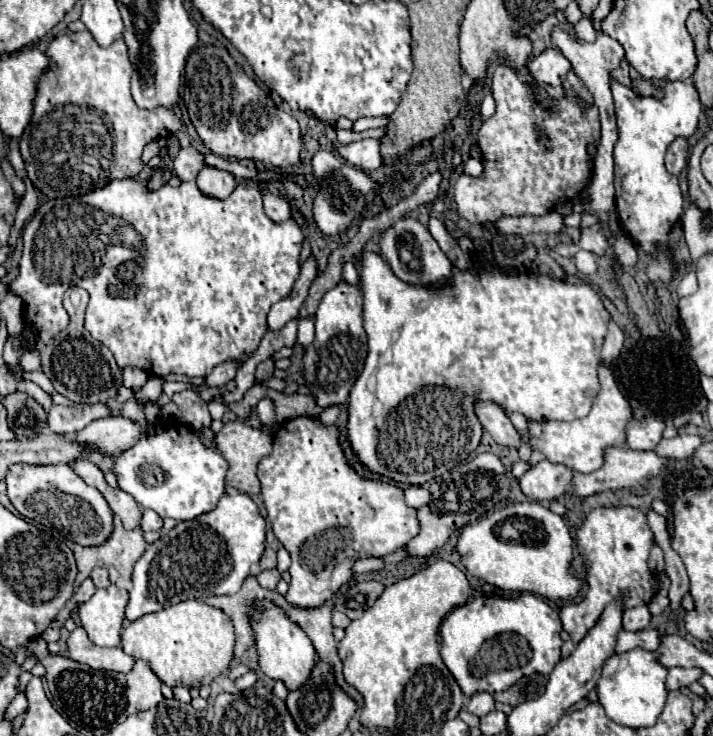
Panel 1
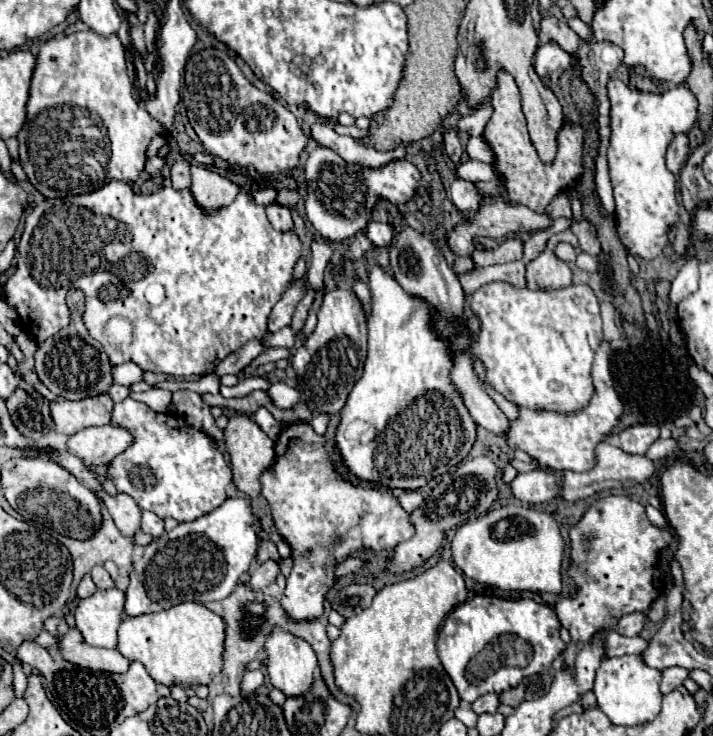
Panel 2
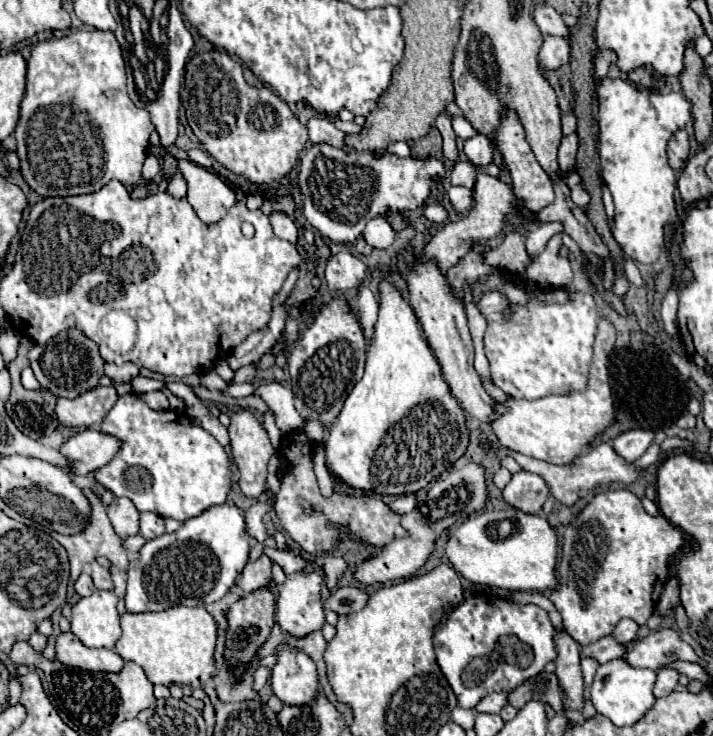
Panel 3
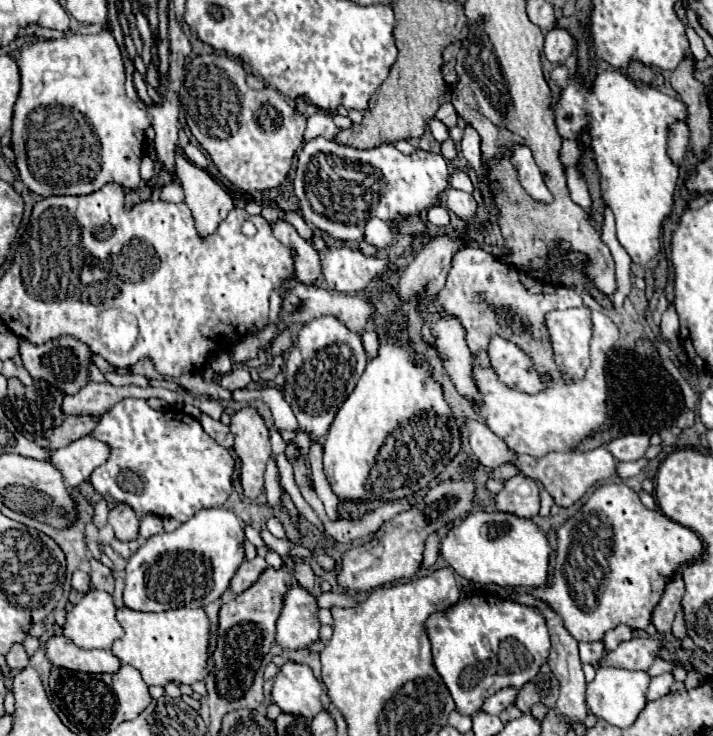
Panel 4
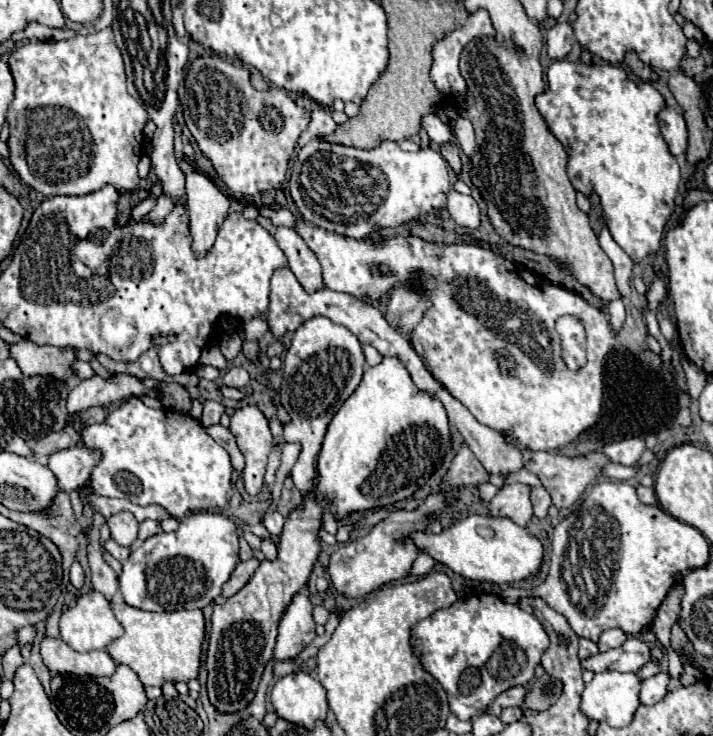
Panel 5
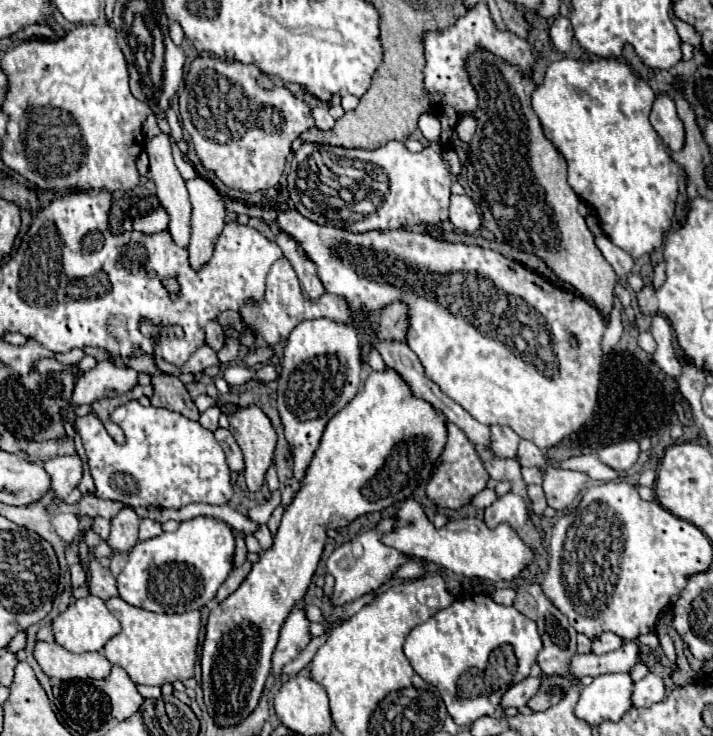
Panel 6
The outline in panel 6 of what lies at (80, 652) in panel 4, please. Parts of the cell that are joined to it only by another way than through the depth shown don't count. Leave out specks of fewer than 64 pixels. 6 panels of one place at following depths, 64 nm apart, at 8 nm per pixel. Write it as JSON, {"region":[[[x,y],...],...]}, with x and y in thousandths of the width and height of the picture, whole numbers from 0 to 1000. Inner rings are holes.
{"region":[[[53,872],[48,891],[59,910],[70,921],[104,924],[104,921],[146,921],[157,910],[157,902],[143,886],[104,889],[79,872]]]}

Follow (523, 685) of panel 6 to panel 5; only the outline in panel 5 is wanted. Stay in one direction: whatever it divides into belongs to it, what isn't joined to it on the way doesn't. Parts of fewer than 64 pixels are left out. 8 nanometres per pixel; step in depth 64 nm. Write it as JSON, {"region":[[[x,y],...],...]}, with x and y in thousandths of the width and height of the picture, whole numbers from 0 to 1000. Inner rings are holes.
{"region":[[[721,932],[721,935],[712,935],[712,938],[704,940],[701,946],[696,946],[696,951],[690,951],[690,957],[684,959],[687,970],[698,973],[698,967],[704,967],[704,965],[712,962],[712,959],[729,959],[729,957],[735,954],[738,940],[741,940],[738,932]]]}

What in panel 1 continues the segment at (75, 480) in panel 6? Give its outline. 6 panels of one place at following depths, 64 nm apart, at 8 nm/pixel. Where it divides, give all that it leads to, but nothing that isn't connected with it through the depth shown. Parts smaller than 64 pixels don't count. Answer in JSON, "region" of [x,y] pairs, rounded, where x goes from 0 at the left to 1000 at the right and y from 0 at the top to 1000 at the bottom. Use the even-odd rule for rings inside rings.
{"region":[[[154,563],[146,571],[132,571],[118,584],[112,584],[107,590],[107,601],[123,603],[143,620],[165,620],[185,609],[196,592],[199,582],[194,573],[168,563]]]}

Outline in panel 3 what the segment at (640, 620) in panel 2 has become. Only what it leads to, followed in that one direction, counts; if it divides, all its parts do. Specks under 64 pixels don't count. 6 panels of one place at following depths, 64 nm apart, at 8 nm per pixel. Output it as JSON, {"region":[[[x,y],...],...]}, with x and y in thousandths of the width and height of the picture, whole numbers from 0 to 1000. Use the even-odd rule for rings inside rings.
{"region":[[[875,840],[875,842],[870,842],[867,845],[867,851],[861,853],[861,867],[867,870],[867,872],[884,872],[884,870],[889,870],[892,867],[892,859],[895,859],[895,848],[889,845],[889,842],[884,842],[884,840]]]}

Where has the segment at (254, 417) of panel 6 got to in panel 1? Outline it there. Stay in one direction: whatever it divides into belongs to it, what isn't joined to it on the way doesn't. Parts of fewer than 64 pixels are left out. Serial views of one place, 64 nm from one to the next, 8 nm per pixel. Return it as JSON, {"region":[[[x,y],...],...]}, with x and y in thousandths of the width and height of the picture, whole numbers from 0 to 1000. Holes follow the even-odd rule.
{"region":[[[325,571],[311,579],[309,587],[300,590],[300,606],[303,611],[320,625],[320,641],[317,641],[317,658],[331,663],[334,668],[351,671],[353,677],[365,671],[365,655],[359,647],[359,633],[362,625],[376,620],[381,614],[381,592],[359,584],[353,579],[345,579],[339,571]]]}

